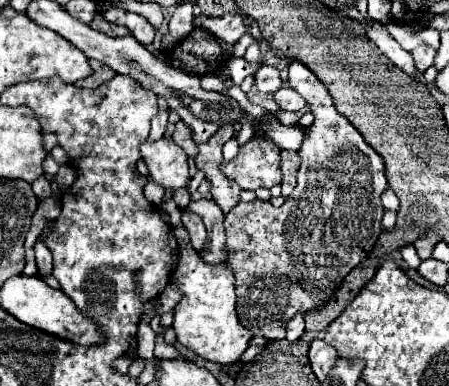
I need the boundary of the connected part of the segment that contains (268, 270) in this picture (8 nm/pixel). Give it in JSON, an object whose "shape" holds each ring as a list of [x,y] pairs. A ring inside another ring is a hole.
{"shape":[[[298,61],[290,65],[288,85],[296,89],[310,105],[316,121],[308,129],[306,149],[312,155],[300,155],[302,165],[298,171],[298,183],[292,197],[286,199],[282,207],[274,207],[269,201],[254,199],[252,203],[238,203],[224,219],[228,261],[236,275],[236,311],[244,327],[248,327],[256,337],[284,339],[286,323],[296,313],[306,313],[320,307],[332,299],[340,281],[372,251],[380,231],[382,231],[382,203],[380,195],[386,189],[384,161],[382,157],[364,141],[364,137],[342,117],[328,89],[314,77],[314,73],[300,65]]]}

